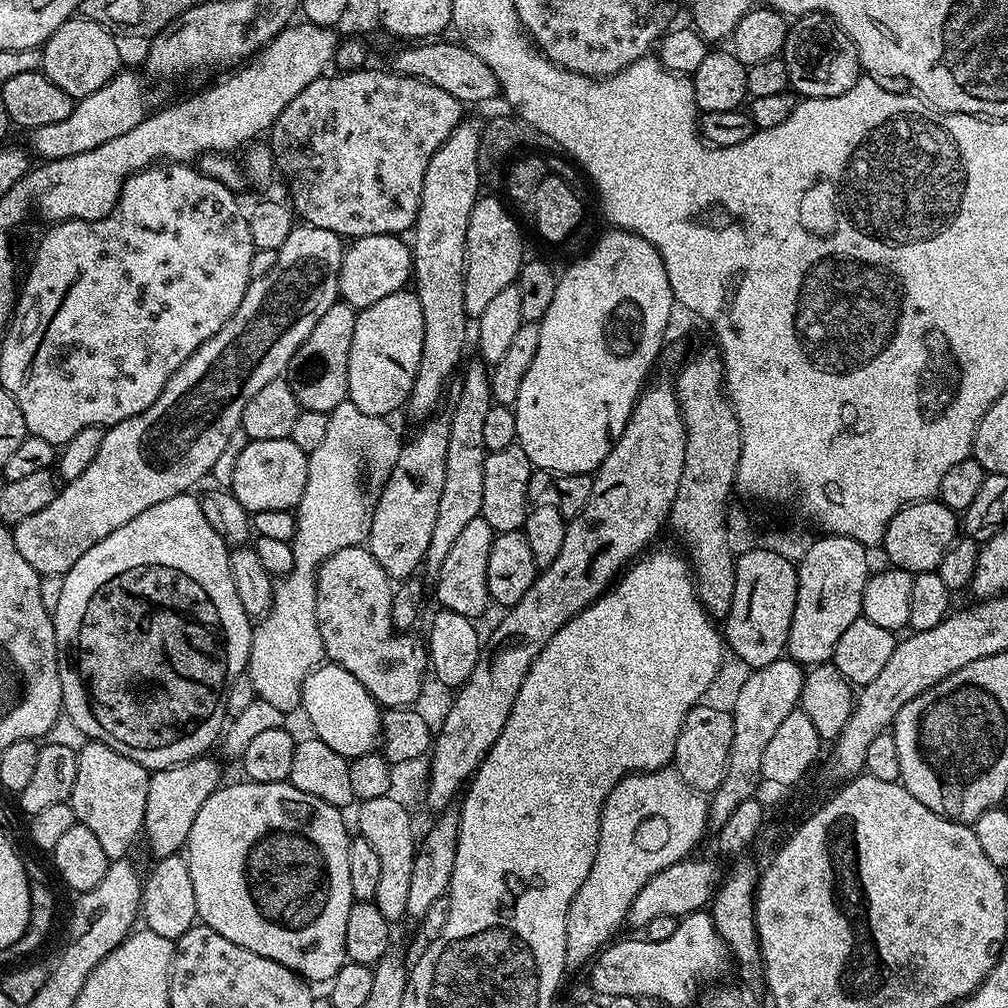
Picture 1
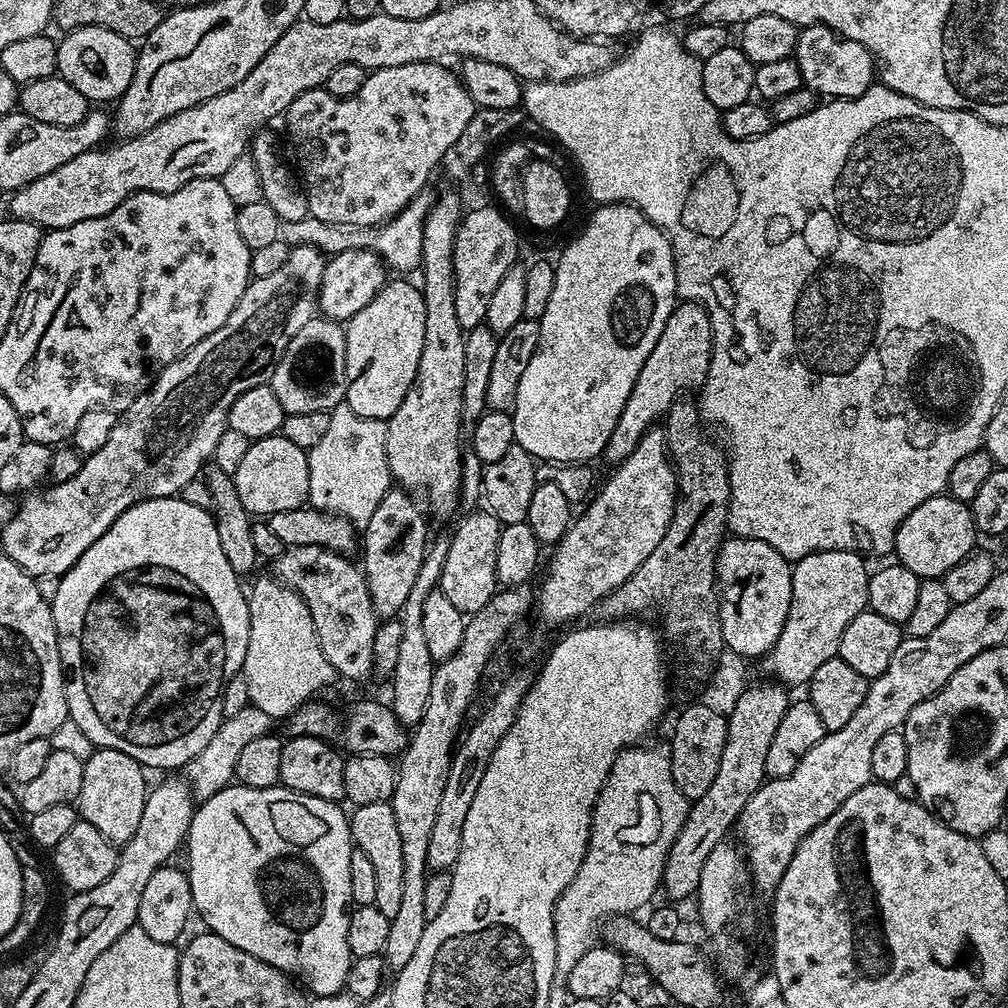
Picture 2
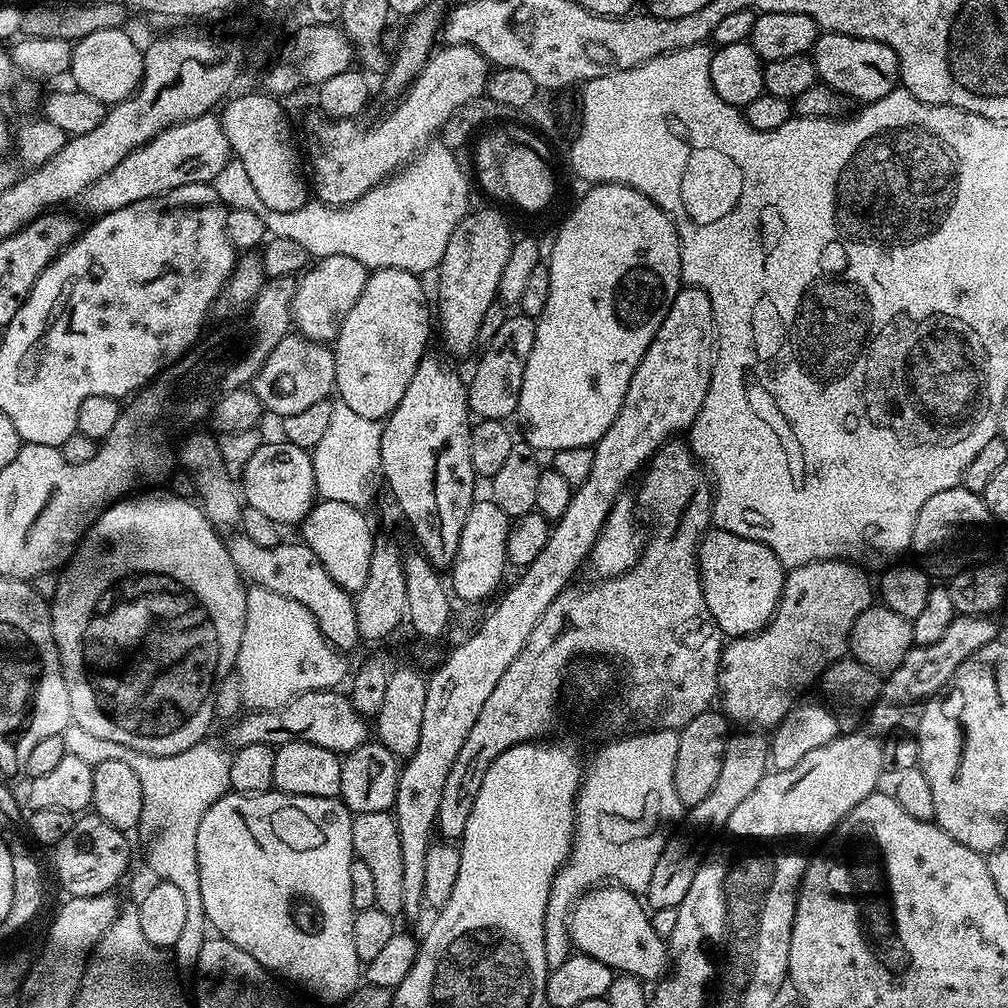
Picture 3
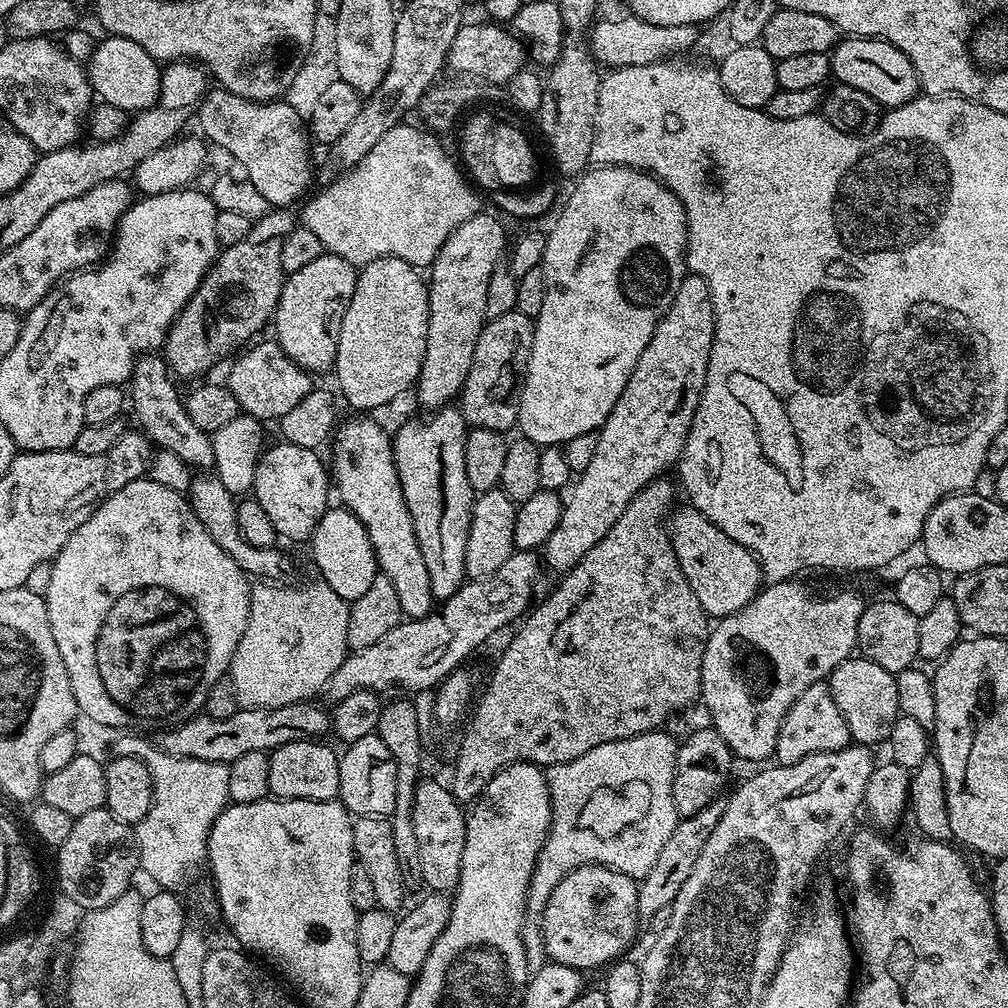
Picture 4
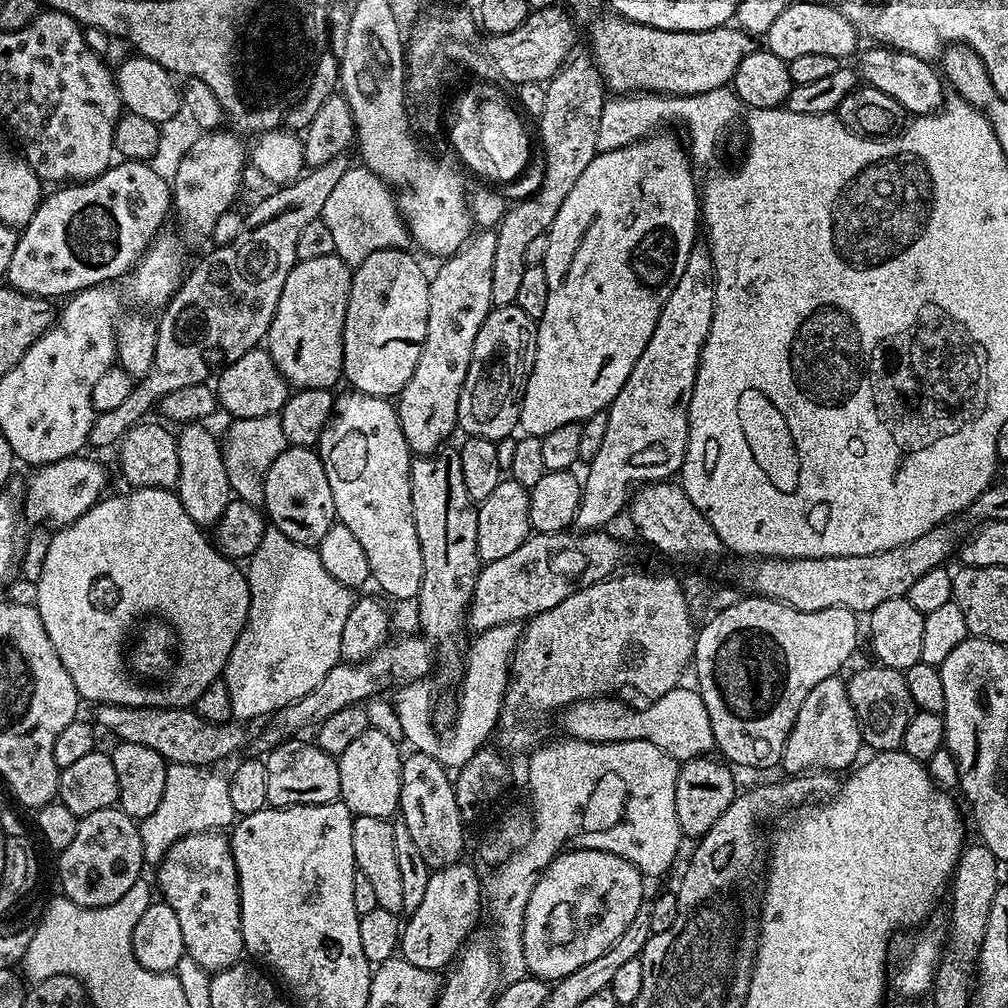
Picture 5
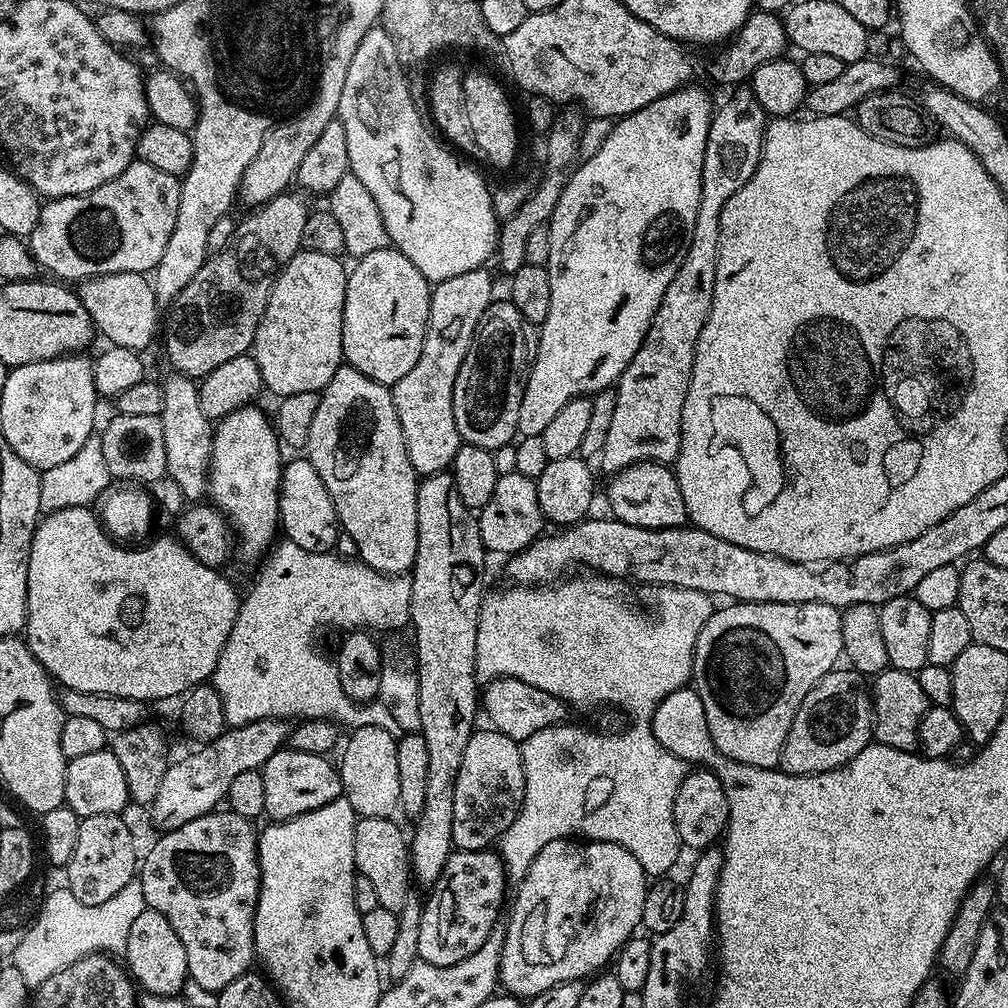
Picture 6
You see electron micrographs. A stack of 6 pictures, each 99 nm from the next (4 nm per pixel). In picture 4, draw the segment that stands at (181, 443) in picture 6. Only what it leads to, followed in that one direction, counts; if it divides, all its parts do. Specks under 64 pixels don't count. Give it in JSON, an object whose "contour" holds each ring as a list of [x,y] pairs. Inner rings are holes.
{"contour":[[[200,474],[193,479],[190,503],[192,513],[198,518],[198,522],[206,526],[206,534],[210,534],[210,538],[214,538],[214,542],[218,542],[218,546],[222,546],[222,550],[226,550],[226,554],[234,558],[234,562],[244,571],[245,576],[249,578],[257,576],[255,579],[260,582],[276,582],[281,579],[280,575],[288,564],[287,558],[279,552],[279,547],[259,548],[246,542],[246,538],[240,533],[236,517],[237,501],[234,495],[222,486],[222,482],[215,474]]]}

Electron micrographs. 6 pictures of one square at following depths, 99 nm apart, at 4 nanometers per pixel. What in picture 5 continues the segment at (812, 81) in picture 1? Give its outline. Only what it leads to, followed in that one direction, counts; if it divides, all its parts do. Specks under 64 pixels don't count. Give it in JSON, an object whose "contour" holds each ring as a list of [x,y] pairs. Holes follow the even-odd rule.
{"contour":[[[871,47],[864,53],[861,51],[855,57],[857,60],[854,60],[859,79],[867,87],[882,90],[882,94],[890,94],[890,98],[894,98],[894,102],[898,102],[903,106],[905,113],[913,117],[930,116],[940,109],[946,95],[946,84],[941,73],[929,61],[918,58],[914,54],[899,52],[897,48]]]}

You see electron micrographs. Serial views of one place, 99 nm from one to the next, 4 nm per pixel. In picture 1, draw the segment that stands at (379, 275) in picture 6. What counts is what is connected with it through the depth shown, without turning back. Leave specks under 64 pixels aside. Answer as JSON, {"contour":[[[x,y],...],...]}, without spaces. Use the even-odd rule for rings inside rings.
{"contour":[[[415,291],[386,294],[374,306],[357,311],[354,338],[350,342],[348,399],[362,413],[388,418],[391,412],[409,403],[422,358],[423,333],[422,306]]]}

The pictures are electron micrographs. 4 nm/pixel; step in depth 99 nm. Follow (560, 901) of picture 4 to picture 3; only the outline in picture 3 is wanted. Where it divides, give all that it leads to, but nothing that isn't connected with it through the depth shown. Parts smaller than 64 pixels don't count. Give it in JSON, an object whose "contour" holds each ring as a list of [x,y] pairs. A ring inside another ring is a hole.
{"contour":[[[593,886],[576,899],[568,918],[568,939],[579,955],[598,958],[598,962],[610,966],[613,973],[637,976],[642,982],[659,981],[670,968],[665,937],[654,934],[652,917],[646,911],[641,897],[619,886]]]}

